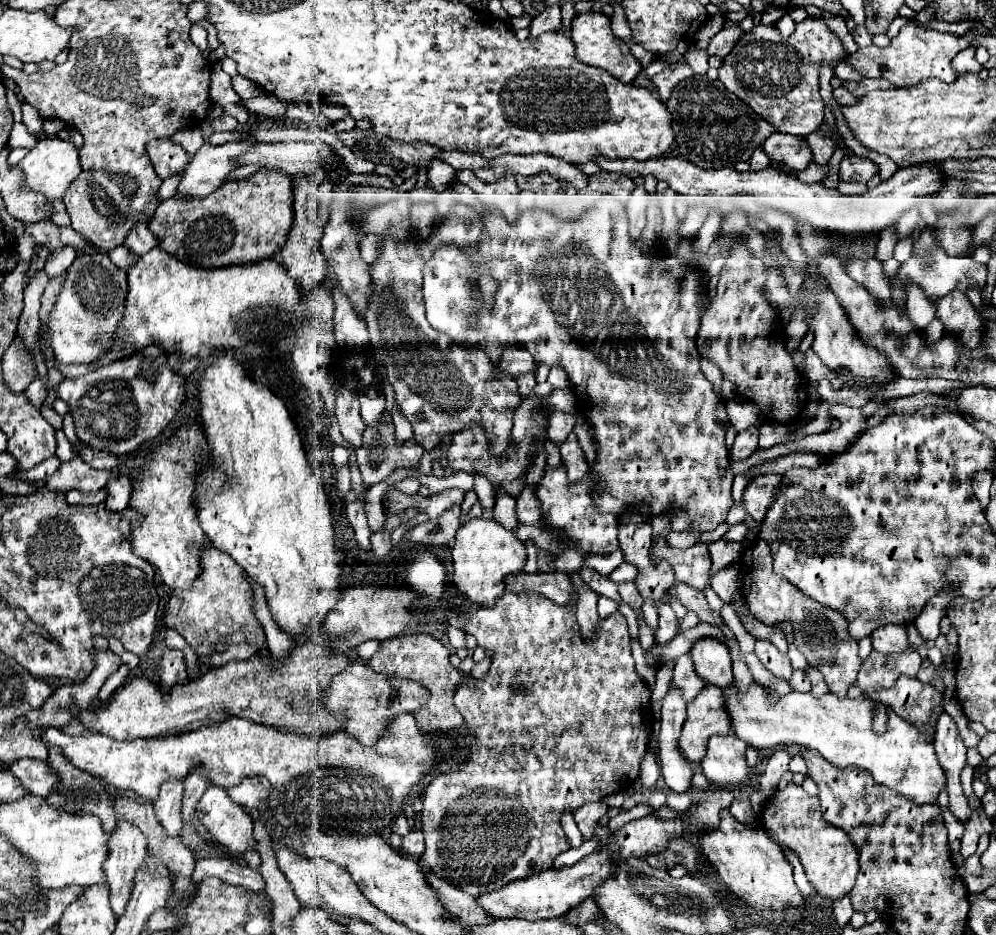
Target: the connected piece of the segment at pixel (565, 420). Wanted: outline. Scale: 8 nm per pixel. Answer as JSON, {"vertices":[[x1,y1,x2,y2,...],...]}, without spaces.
{"vertices":[[553,414,551,418,549,418,549,430,547,430,547,434,549,434,549,440,553,440,555,444,561,444,565,438,567,438,567,434,571,434,573,432,573,428,575,428,575,424,577,424,577,414]]}

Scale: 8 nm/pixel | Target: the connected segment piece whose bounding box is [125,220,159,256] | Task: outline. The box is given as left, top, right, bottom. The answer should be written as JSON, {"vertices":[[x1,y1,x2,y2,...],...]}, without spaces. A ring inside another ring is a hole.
{"vertices":[[141,220,141,222,133,228,133,232,129,232,129,236,127,236,127,240,125,240,125,246,127,246,133,254,137,254,137,256,147,254,153,246,159,246,157,238,151,234,151,230,149,230,145,224,147,224,147,222]]}

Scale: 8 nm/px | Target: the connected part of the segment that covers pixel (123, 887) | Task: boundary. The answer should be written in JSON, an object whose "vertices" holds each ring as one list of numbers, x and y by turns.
{"vertices":[[119,820,117,832,113,834,109,846,111,854,105,860,103,870,107,874,107,886,111,890,111,908,117,916,123,916,133,890,135,872,145,858,147,840,139,828]]}

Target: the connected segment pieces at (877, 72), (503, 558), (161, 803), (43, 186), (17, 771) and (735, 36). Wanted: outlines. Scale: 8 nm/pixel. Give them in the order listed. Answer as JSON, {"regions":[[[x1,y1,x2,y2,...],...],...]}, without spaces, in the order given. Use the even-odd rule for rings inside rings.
{"regions":[[[905,24,899,30,897,38,891,40,889,48,877,48,875,44,867,48,859,48,855,54,849,56,849,64,853,66,853,70,863,74,865,78,885,78,897,88,919,84,921,80,927,80,931,76,945,80,945,82,953,82,957,80,957,72,953,70,951,60,963,48,967,48,967,42,963,40,963,36,939,34,935,30,925,30,915,24]],[[473,518,463,524,457,530,451,554,455,566,455,586,479,606,493,606,493,602,501,598,501,592,505,592,505,578,519,574,527,562,525,544,493,518]],[[169,780,161,786,159,798,155,800,155,816,167,836,179,836,181,832,181,796,183,782]],[[43,138,37,142,37,146,19,162,19,168,25,172,25,182,31,190,45,194,49,200,61,200,69,184,81,174,79,164,79,148,61,138]],[[29,758,17,760,11,766,11,772,21,780,25,790,41,798,47,798,59,786,57,774,49,770,47,762,41,762,41,760,29,760]],[[739,26,719,31,710,41,706,51,709,56,725,57,741,38,743,33]]]}

